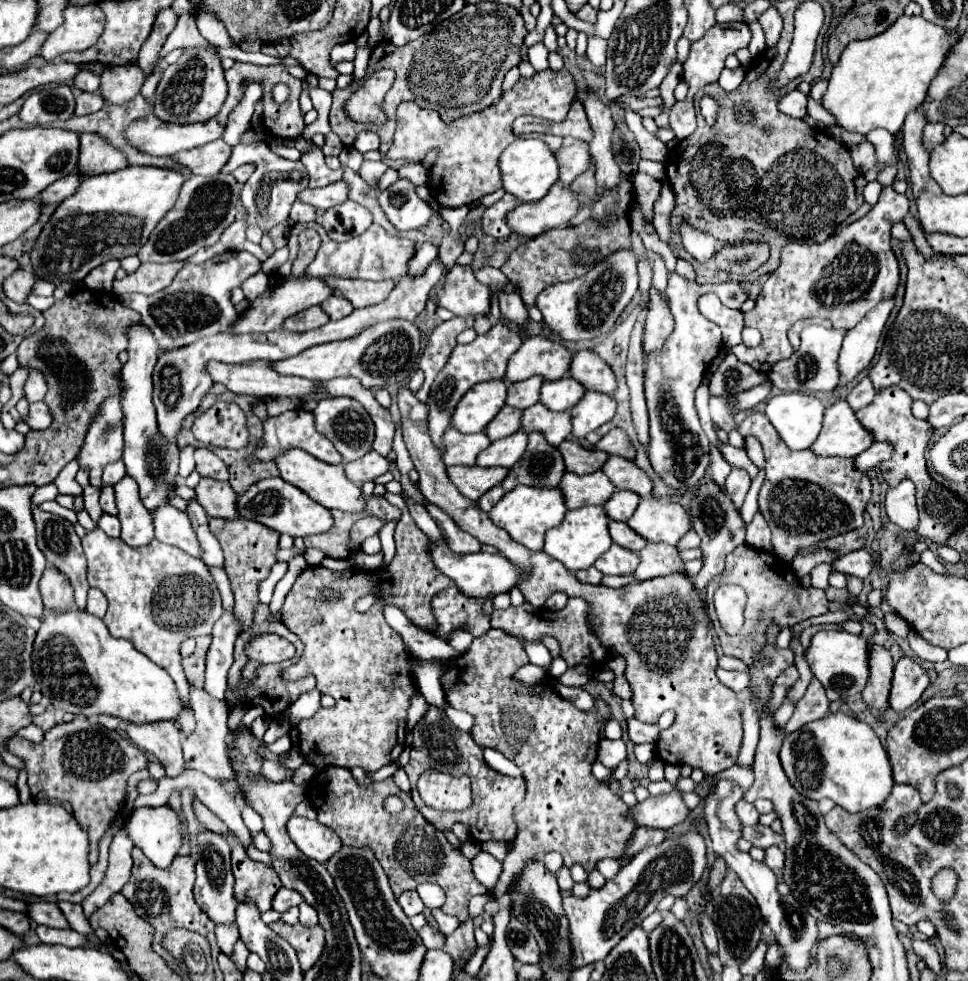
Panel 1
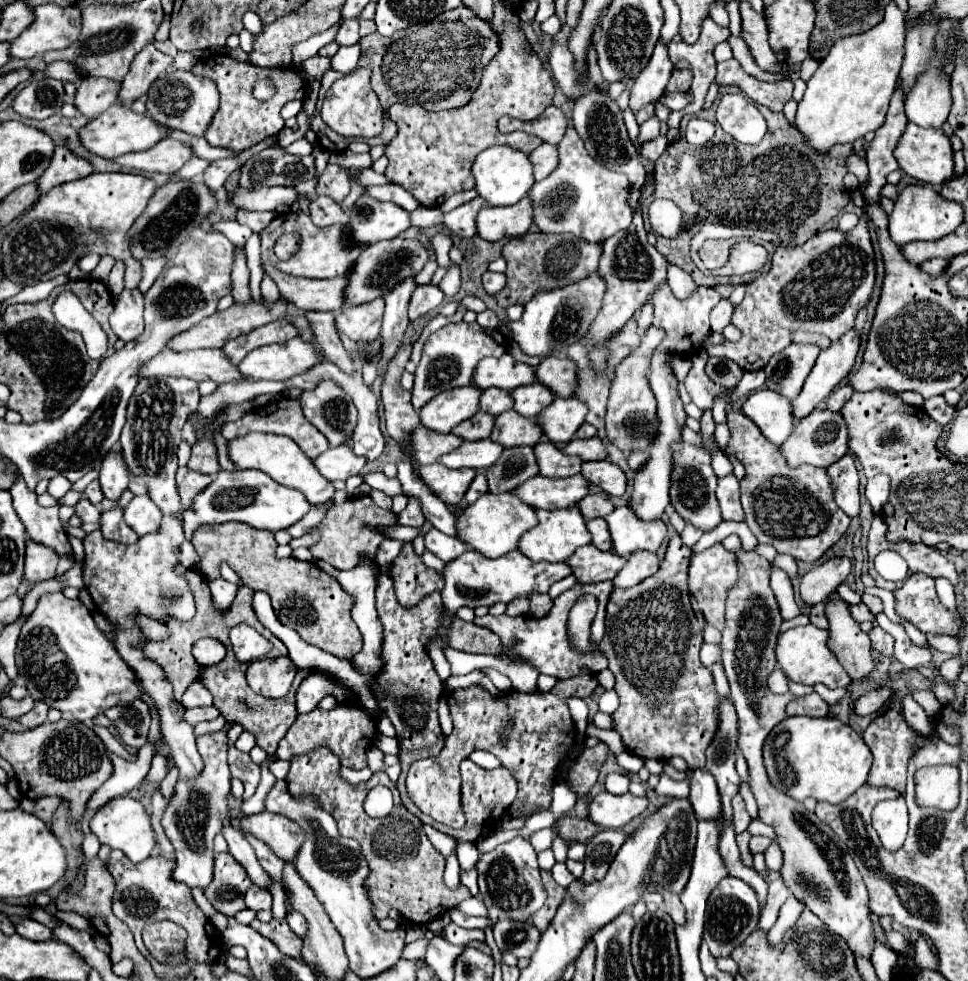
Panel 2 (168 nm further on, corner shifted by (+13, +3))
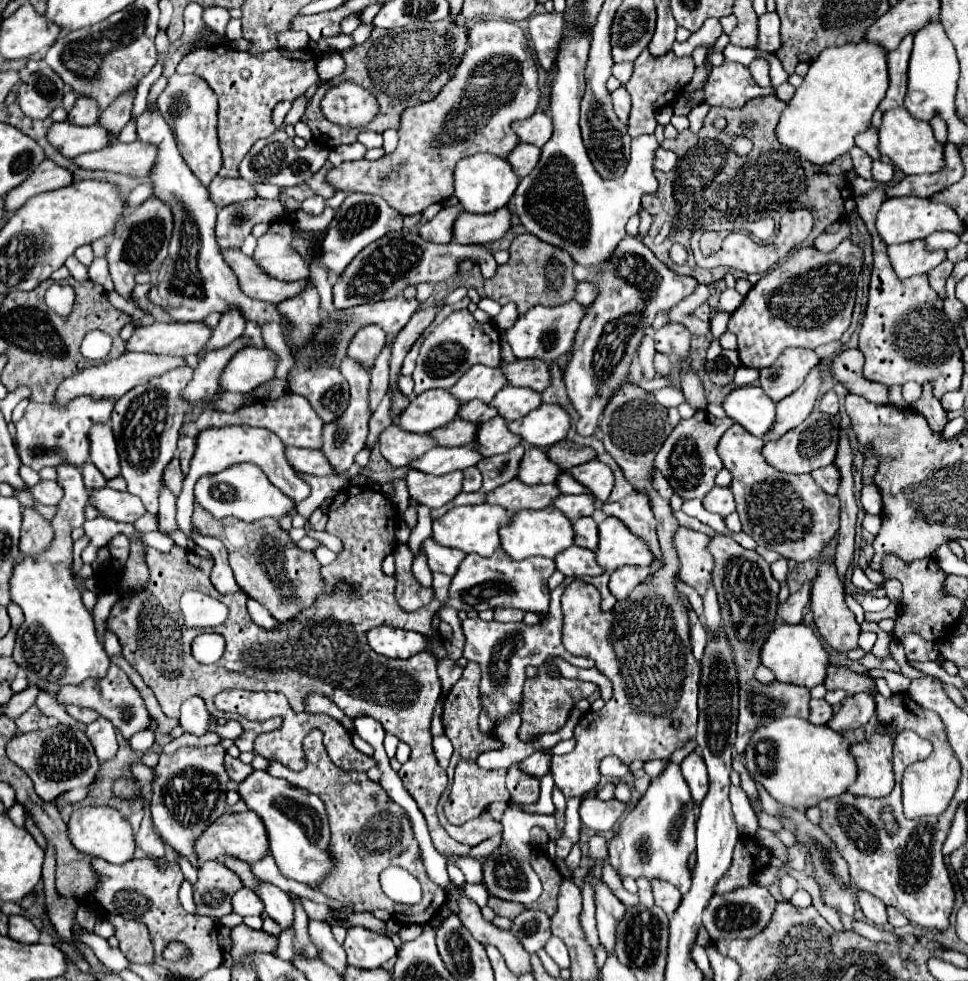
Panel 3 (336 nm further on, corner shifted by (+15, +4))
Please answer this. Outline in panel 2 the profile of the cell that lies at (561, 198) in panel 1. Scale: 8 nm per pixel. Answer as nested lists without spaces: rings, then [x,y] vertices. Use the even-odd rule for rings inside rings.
[[[527,196],[511,208],[481,208],[477,216],[477,236],[495,242],[523,236],[533,224],[533,208]]]

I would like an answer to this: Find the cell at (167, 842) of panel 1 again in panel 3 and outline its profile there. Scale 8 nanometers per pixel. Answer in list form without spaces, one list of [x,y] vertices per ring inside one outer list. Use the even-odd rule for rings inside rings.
[[[91,805],[91,807],[79,807],[73,811],[71,821],[67,823],[69,837],[75,847],[79,847],[83,853],[89,853],[93,857],[103,857],[109,863],[127,863],[135,857],[137,843],[131,823],[121,815],[119,809],[111,805]]]

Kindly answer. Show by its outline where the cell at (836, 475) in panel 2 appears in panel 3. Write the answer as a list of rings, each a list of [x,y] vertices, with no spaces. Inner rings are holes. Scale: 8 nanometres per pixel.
[[[829,465],[829,467],[823,467],[823,469],[813,471],[811,475],[813,475],[813,479],[817,481],[817,485],[819,485],[825,493],[831,493],[831,495],[837,493],[839,483],[841,483],[841,475],[839,475],[837,467]]]

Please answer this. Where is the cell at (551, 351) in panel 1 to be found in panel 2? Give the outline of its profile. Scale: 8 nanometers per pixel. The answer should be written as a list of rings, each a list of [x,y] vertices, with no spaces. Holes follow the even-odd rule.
[[[503,354],[501,358],[487,358],[475,366],[475,380],[471,386],[479,390],[487,388],[501,388],[513,390],[517,386],[531,384],[535,380],[535,372],[527,364],[519,364],[511,358],[511,354]]]

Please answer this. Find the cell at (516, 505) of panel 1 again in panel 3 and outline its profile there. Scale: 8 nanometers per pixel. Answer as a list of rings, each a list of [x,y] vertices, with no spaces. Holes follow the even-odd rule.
[[[483,503],[473,507],[455,507],[449,509],[439,521],[433,521],[433,539],[437,539],[437,543],[445,547],[451,549],[457,547],[463,553],[477,553],[481,557],[491,557],[501,545],[499,529],[509,523],[511,523],[511,513],[501,505]]]

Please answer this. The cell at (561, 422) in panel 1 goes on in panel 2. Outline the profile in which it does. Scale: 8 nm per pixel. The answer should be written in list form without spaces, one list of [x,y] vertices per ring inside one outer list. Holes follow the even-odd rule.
[[[507,410],[495,418],[495,426],[489,438],[503,444],[503,448],[515,448],[515,446],[535,446],[541,434],[543,430],[535,424],[535,420],[517,416],[515,410]]]

